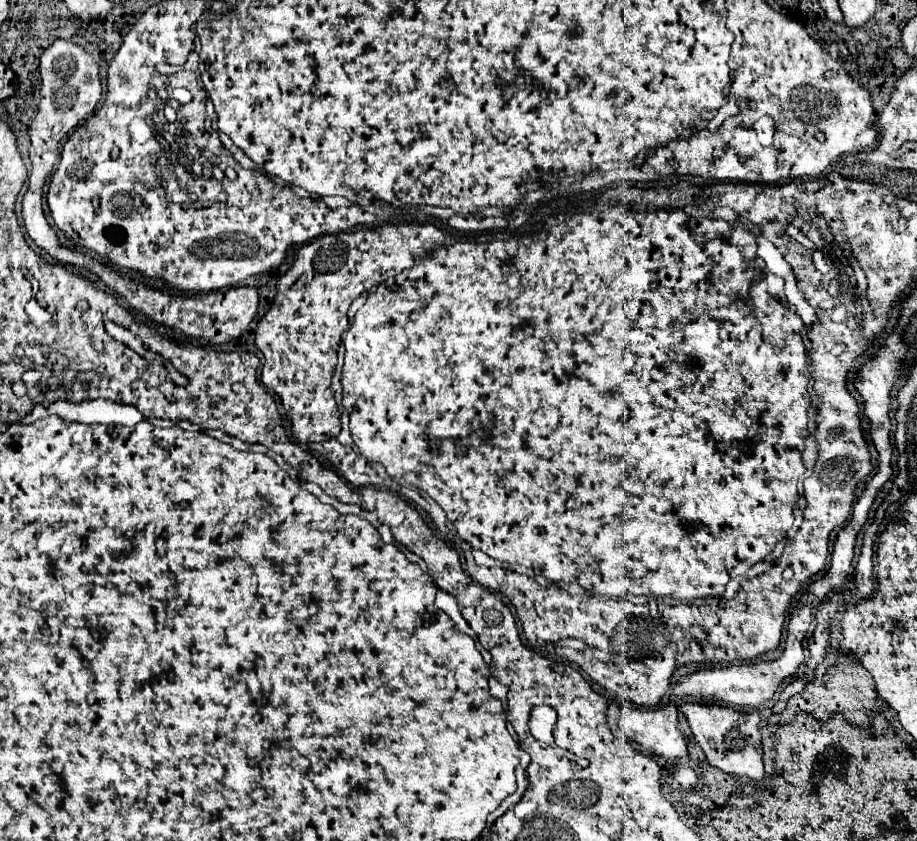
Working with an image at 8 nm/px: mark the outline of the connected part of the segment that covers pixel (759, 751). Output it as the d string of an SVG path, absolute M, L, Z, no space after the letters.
M687 702L681 706L689 728L707 756L707 762L731 776L747 776L755 780L764 778L763 748L759 734L759 716L757 712L737 712L731 706L721 704L693 704Z

